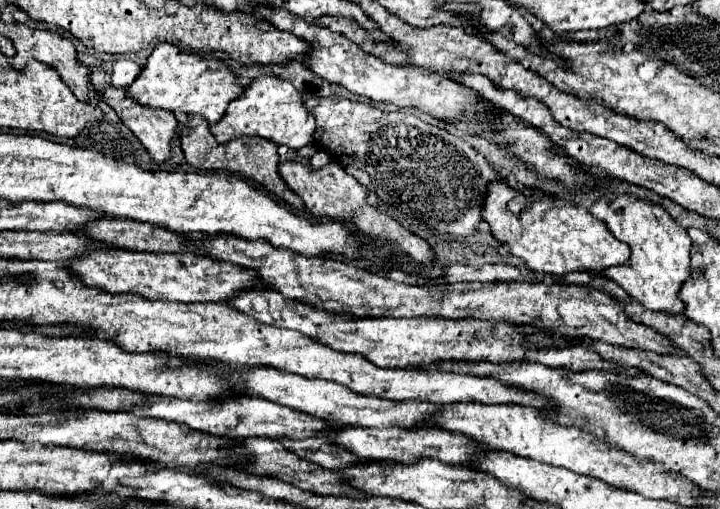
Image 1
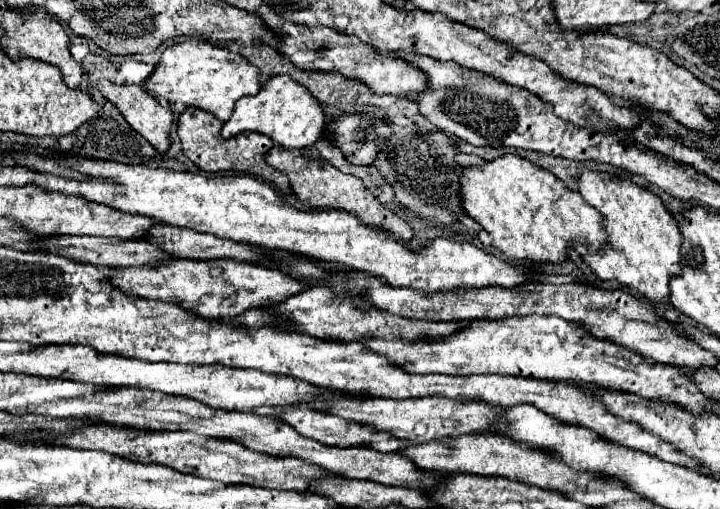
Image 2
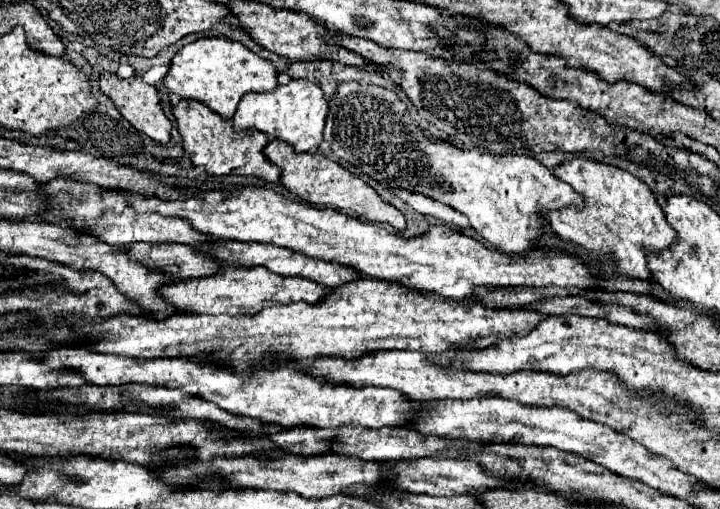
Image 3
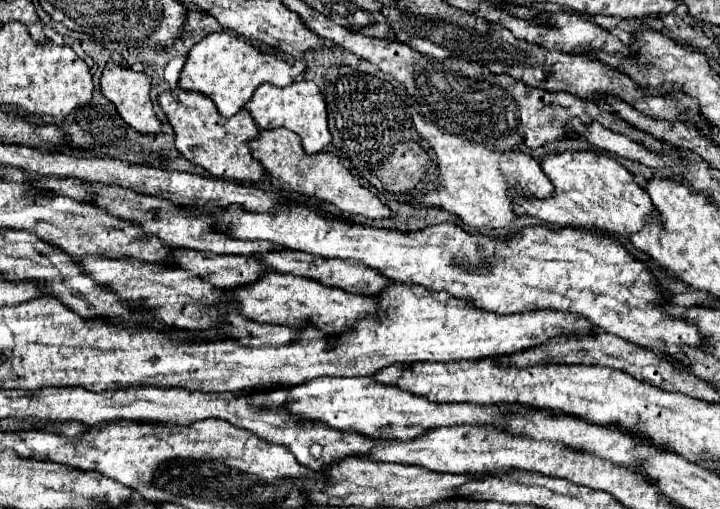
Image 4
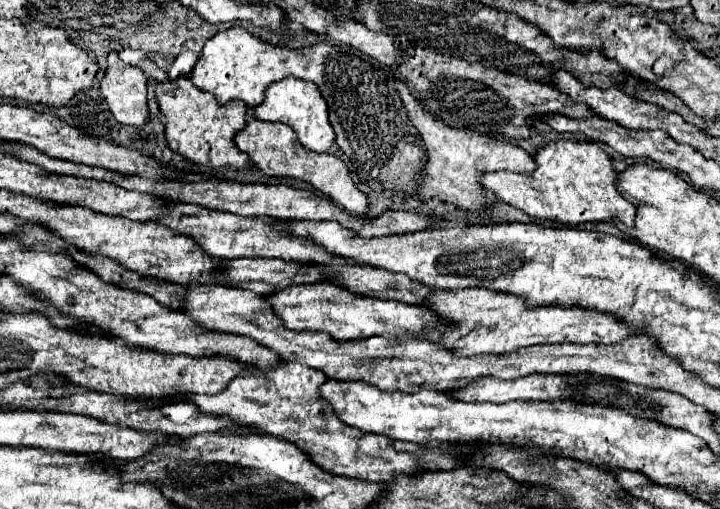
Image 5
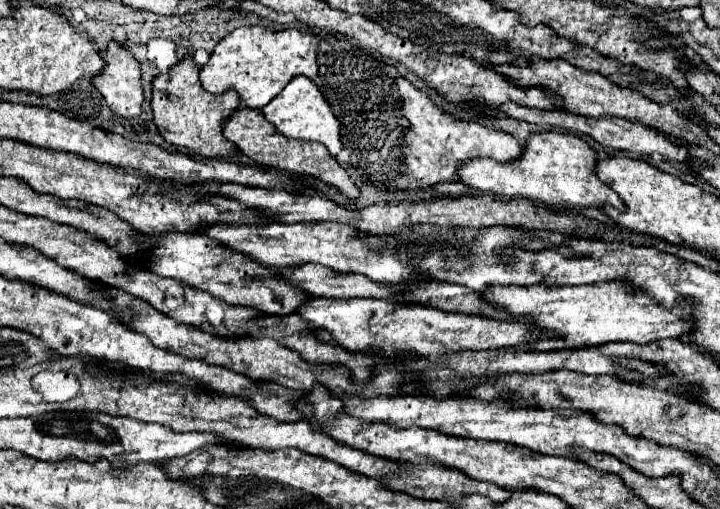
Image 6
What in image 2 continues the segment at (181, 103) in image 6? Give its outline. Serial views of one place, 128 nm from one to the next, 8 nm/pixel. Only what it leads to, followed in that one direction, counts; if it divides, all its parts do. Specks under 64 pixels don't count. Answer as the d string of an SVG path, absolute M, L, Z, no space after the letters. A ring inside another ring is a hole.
M188 106L186 112L180 114L178 118L178 136L182 140L182 150L184 154L204 172L226 172L226 170L244 170L246 174L256 174L268 182L272 182L276 188L280 188L284 194L292 192L290 190L290 182L288 178L274 170L272 166L266 164L264 156L266 152L274 146L272 140L264 134L258 134L258 132L244 132L244 134L238 134L234 138L222 138L220 134L220 120L200 108L192 108Z

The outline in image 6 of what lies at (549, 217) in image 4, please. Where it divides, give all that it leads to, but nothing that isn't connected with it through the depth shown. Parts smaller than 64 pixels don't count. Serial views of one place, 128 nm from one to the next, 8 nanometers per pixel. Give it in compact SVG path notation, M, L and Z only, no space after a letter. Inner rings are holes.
M540 132L528 134L522 154L510 162L496 162L492 158L474 158L458 166L458 178L474 190L494 192L496 196L522 196L532 202L546 204L550 208L582 208L612 204L618 210L624 210L620 196L606 186L594 174L596 156L592 148L572 134L562 132Z

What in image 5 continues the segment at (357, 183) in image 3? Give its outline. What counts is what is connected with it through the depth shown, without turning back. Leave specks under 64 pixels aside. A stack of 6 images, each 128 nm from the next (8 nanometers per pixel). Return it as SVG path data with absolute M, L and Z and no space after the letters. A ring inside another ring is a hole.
M250 118L246 122L246 126L236 134L234 142L242 152L246 152L252 158L252 162L264 174L304 180L304 182L312 184L316 190L330 196L346 212L352 212L352 214L366 214L368 212L368 198L352 184L346 164L338 156L318 154L318 152L310 152L310 150L302 148L302 144L296 140L296 134L290 126L280 124L280 122L260 122L256 118Z

